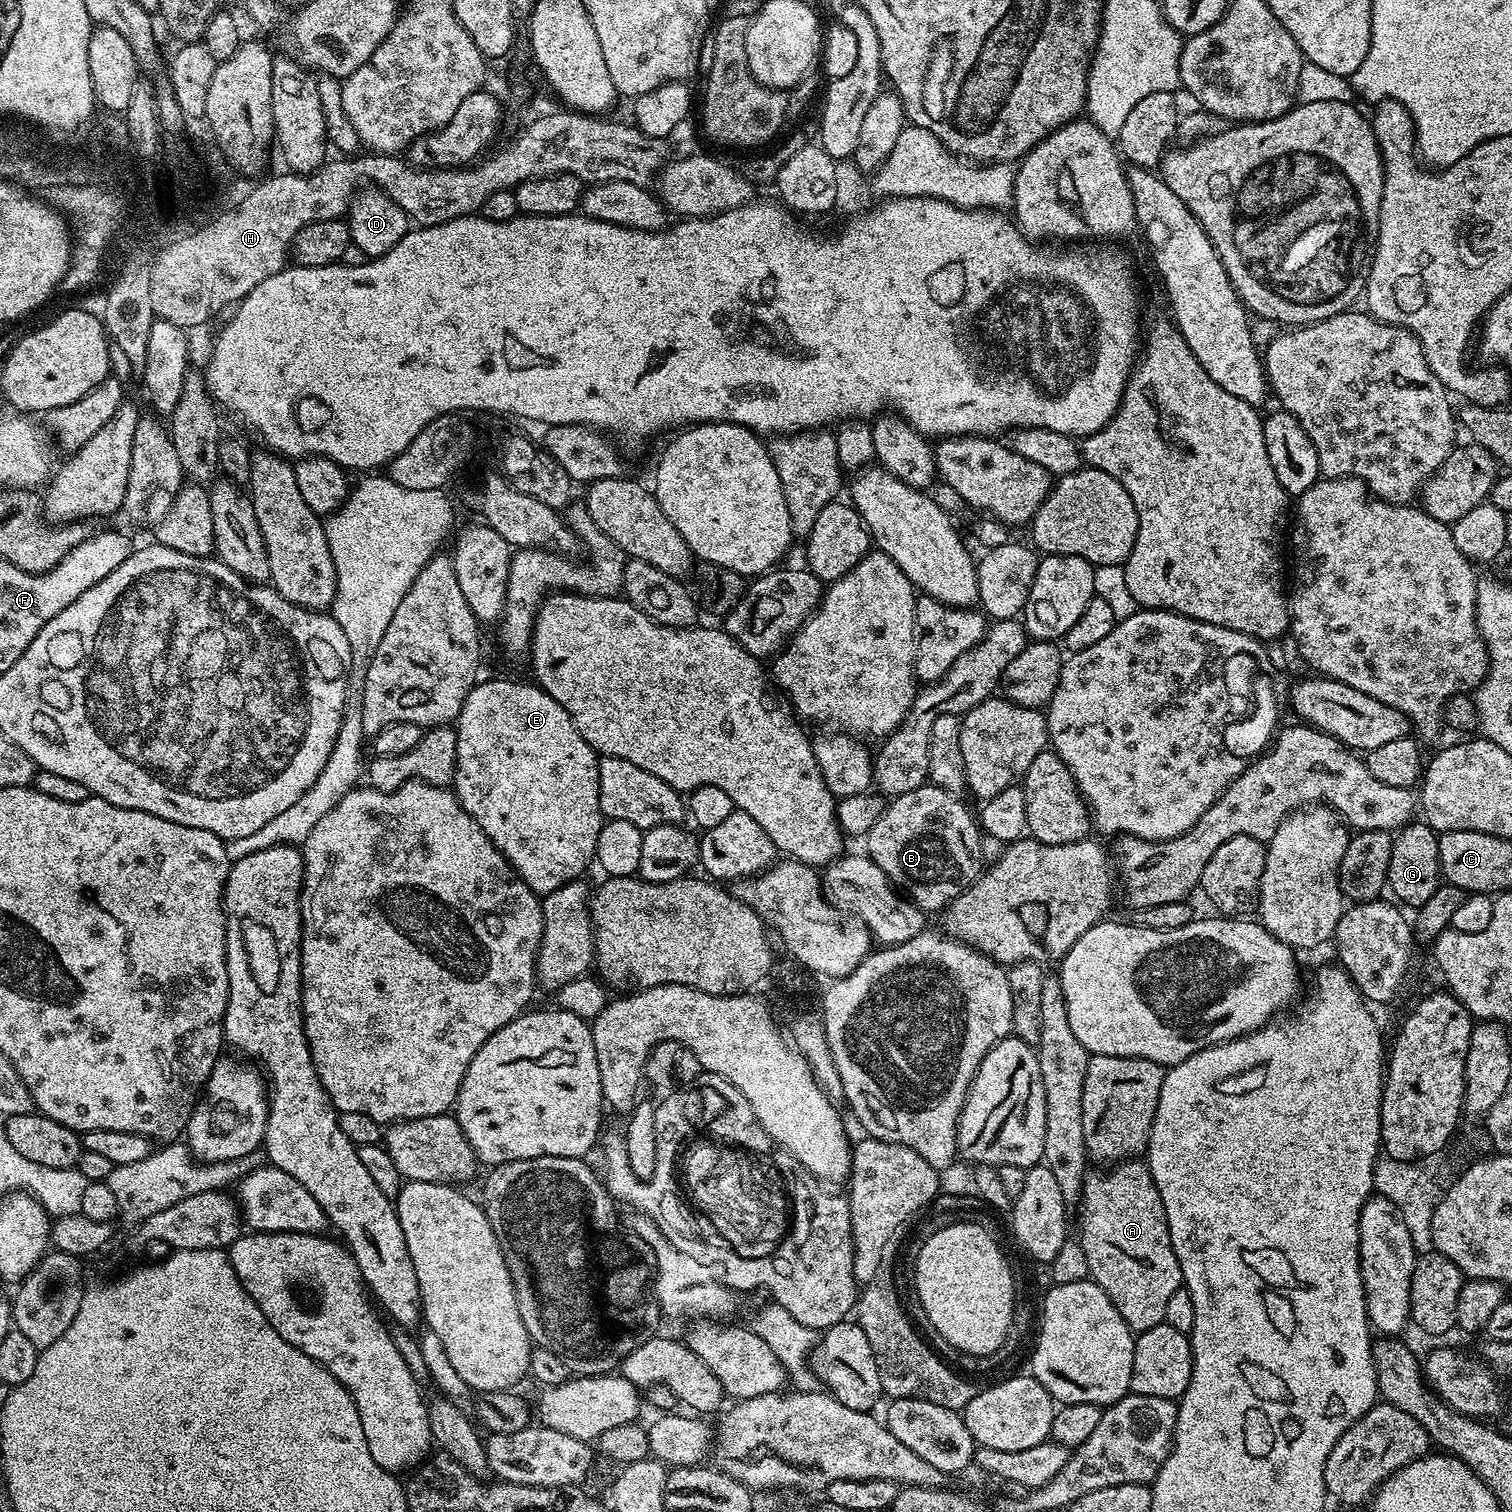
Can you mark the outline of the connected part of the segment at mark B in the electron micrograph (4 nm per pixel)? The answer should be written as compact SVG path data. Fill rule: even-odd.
M926 782L918 790L895 797L866 837L867 855L887 874L897 889L907 893L928 914L939 913L981 871L982 832L977 817L973 813L971 816L960 802L946 790Z

